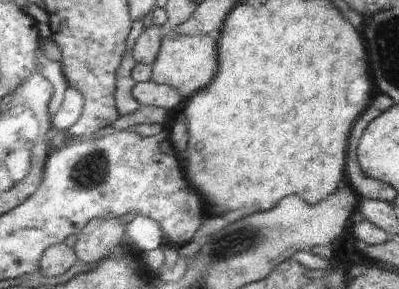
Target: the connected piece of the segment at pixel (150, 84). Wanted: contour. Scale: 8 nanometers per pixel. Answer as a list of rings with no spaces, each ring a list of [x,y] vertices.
[[[152,80],[137,82],[132,95],[140,105],[159,107],[166,111],[180,109],[183,105],[182,95],[177,88],[157,84]]]

